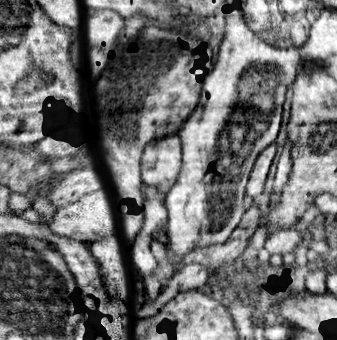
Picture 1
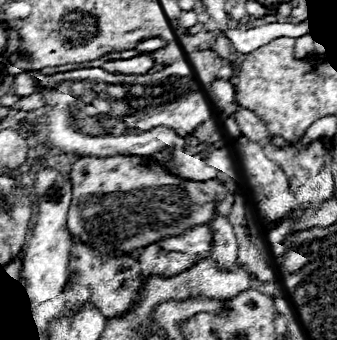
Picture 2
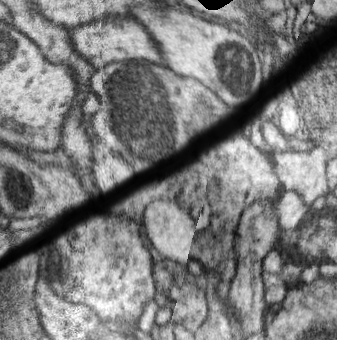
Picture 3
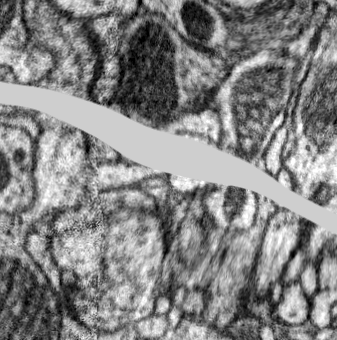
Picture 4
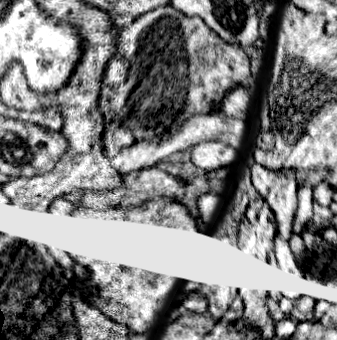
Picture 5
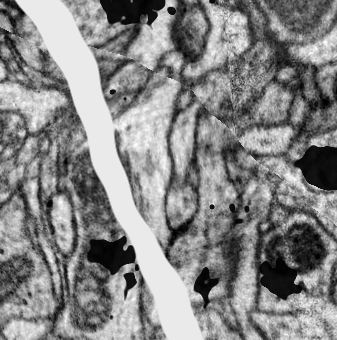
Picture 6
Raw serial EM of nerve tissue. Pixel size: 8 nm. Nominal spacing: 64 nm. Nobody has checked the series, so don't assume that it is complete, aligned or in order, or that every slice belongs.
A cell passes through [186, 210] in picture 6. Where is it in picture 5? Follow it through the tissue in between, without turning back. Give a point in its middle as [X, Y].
[208, 156]

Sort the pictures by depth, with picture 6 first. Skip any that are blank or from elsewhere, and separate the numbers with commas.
6, 1, 2, 4, 5, 3

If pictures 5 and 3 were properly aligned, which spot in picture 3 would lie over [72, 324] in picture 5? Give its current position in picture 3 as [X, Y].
[34, 312]

